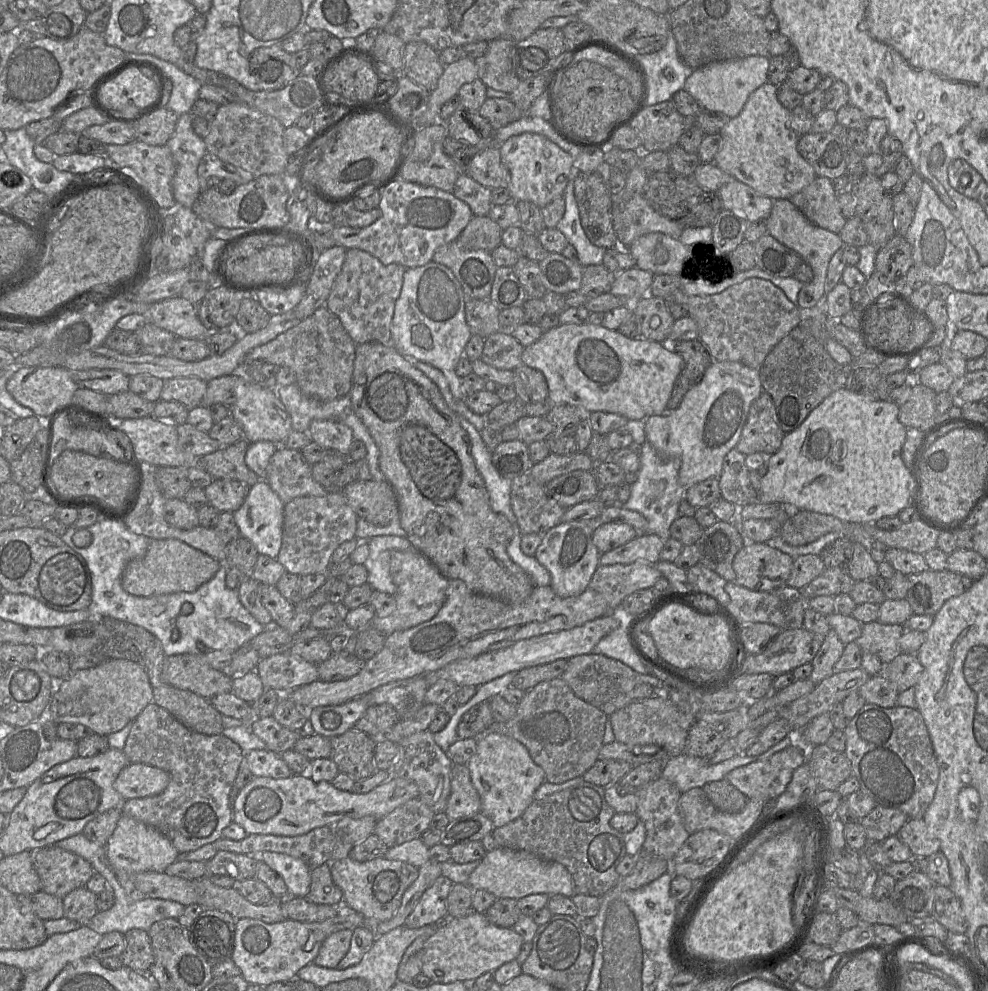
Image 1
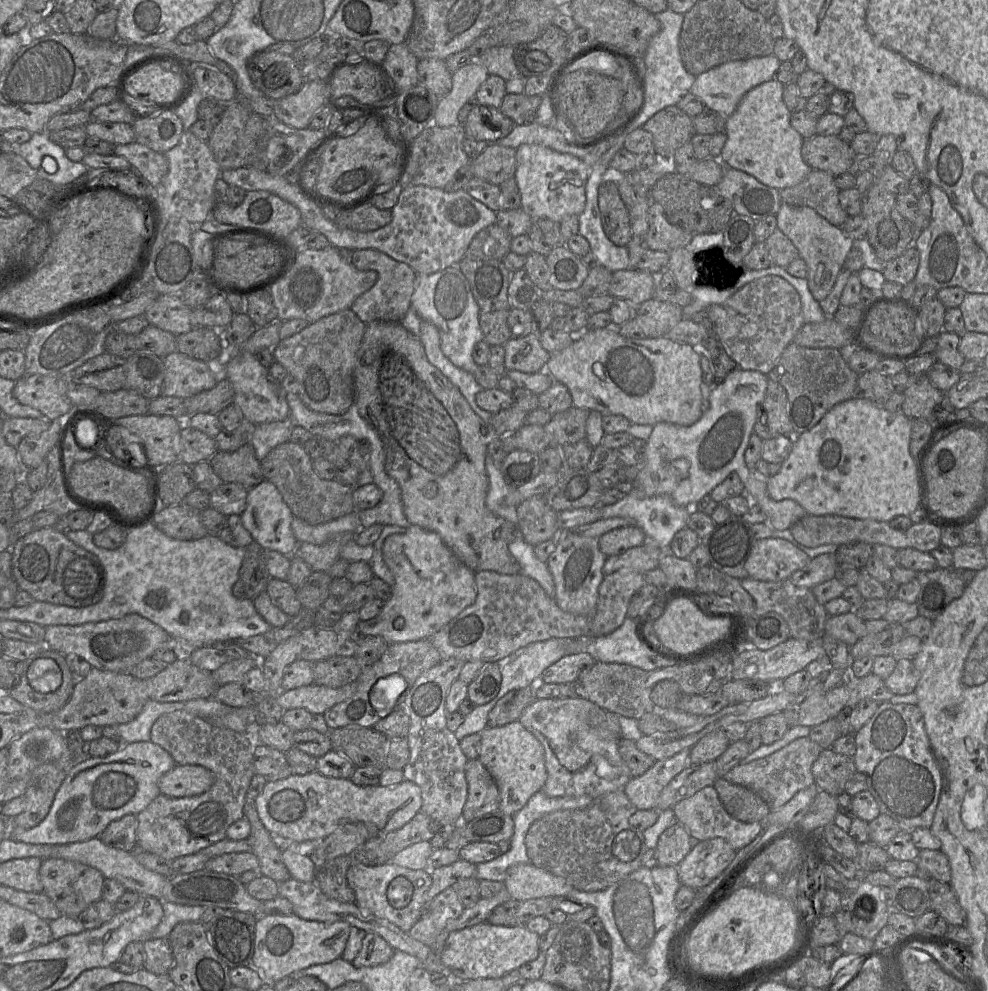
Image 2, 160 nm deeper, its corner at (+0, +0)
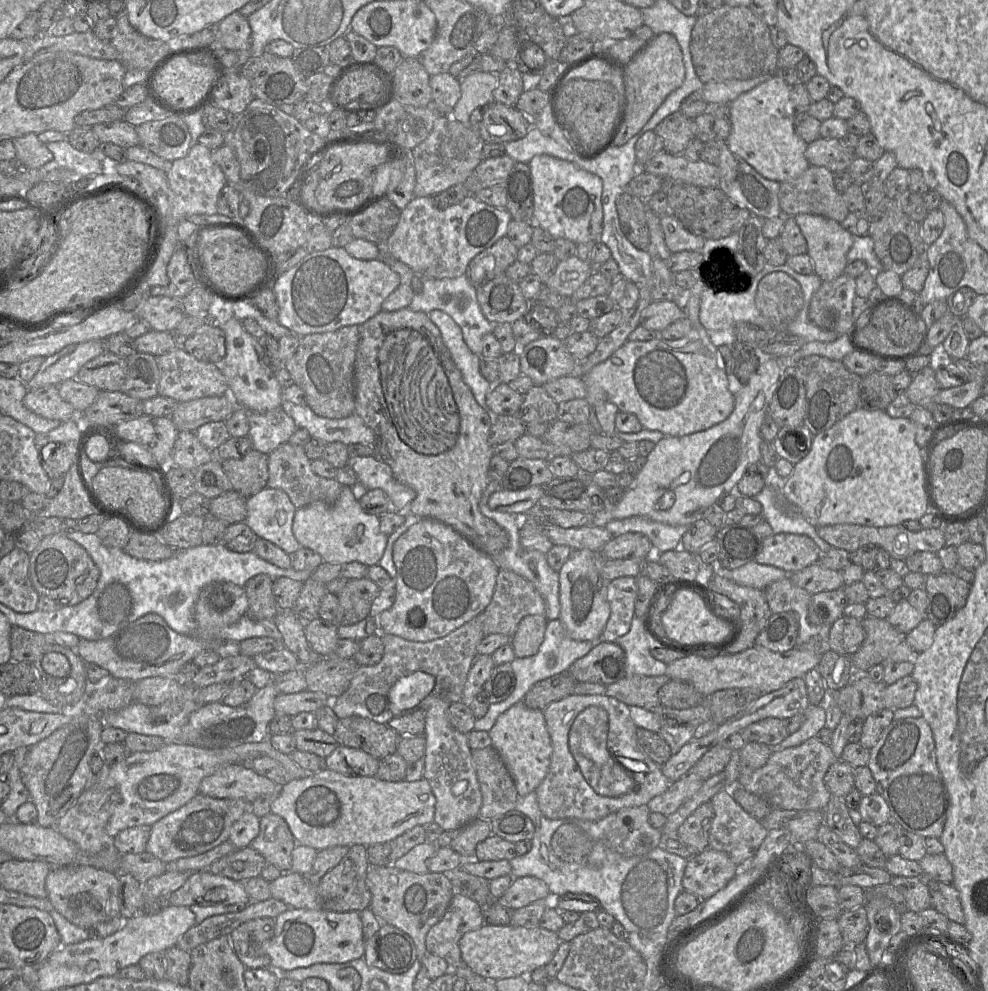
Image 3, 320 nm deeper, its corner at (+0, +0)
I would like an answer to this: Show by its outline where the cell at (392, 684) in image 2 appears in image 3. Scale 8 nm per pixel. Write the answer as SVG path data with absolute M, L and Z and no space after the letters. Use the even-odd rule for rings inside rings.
M415 672L400 678L390 689L389 697L393 705L402 712L426 709L433 703L435 678L432 675Z

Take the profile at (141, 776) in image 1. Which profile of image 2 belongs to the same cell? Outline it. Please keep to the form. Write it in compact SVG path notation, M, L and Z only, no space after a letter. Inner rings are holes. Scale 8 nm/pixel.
M176 765L159 780L160 794L181 798L200 795L213 785L214 774L203 766Z

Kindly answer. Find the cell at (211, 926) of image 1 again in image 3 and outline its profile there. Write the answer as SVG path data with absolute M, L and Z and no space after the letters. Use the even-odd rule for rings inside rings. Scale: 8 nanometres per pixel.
M259 918L242 923L230 933L232 948L247 969L270 967L268 947L274 929L275 918Z

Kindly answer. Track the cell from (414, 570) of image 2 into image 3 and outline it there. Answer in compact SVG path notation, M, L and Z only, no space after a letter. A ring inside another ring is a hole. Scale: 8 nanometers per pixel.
M421 519L411 525L393 546L397 570L396 599L392 607L378 616L378 632L414 642L442 638L481 614L490 604L499 567L494 558L477 549L453 527L435 519Z

